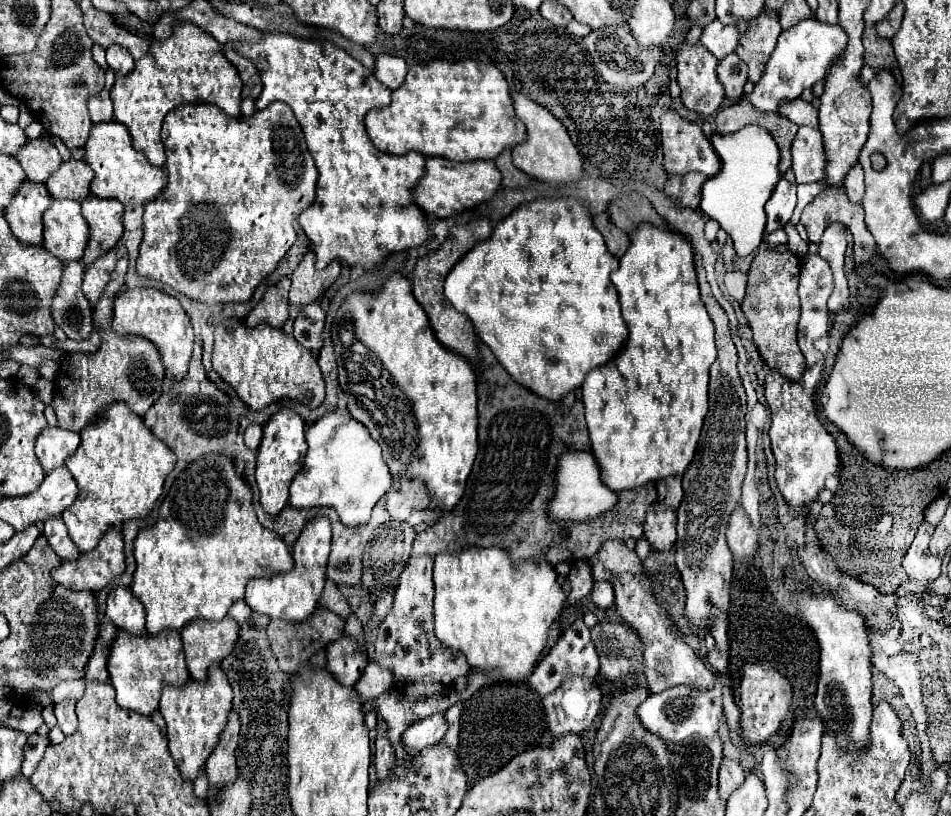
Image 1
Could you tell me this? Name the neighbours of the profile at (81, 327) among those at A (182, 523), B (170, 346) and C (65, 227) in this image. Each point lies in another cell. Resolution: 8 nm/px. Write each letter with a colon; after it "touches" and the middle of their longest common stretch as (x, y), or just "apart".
A: apart
B: apart
C: touches (72, 260)

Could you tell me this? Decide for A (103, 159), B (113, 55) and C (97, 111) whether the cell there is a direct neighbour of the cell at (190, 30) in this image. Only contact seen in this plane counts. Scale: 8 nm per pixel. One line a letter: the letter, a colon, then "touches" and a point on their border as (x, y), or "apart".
A: touches (134, 147)
B: touches (128, 73)
C: touches (112, 104)

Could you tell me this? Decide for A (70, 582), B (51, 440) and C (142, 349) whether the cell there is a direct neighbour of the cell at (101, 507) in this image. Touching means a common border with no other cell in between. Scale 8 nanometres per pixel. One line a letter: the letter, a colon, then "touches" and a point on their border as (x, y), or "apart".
A: touches (100, 539)
B: touches (76, 449)
C: touches (108, 407)

